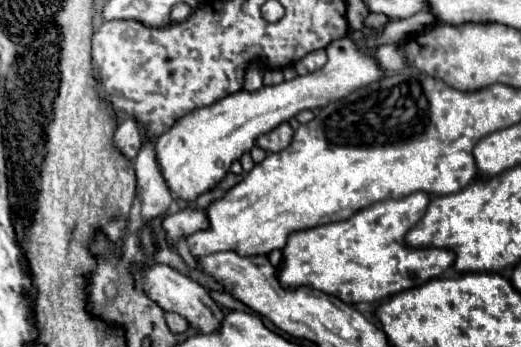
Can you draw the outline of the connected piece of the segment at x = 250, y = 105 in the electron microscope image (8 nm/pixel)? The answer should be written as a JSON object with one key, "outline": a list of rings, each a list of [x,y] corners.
{"outline":[[[349,36],[333,40],[325,50],[329,60],[319,72],[297,76],[275,86],[263,86],[257,92],[239,90],[213,106],[193,110],[191,114],[177,120],[177,124],[155,142],[157,158],[169,188],[183,200],[193,202],[199,194],[223,180],[231,162],[249,152],[255,146],[257,136],[271,132],[281,122],[291,120],[303,110],[323,108],[325,104],[339,100],[341,96],[347,96],[349,92],[355,92],[373,80],[381,80],[383,76],[377,62],[367,52],[357,50]]]}

